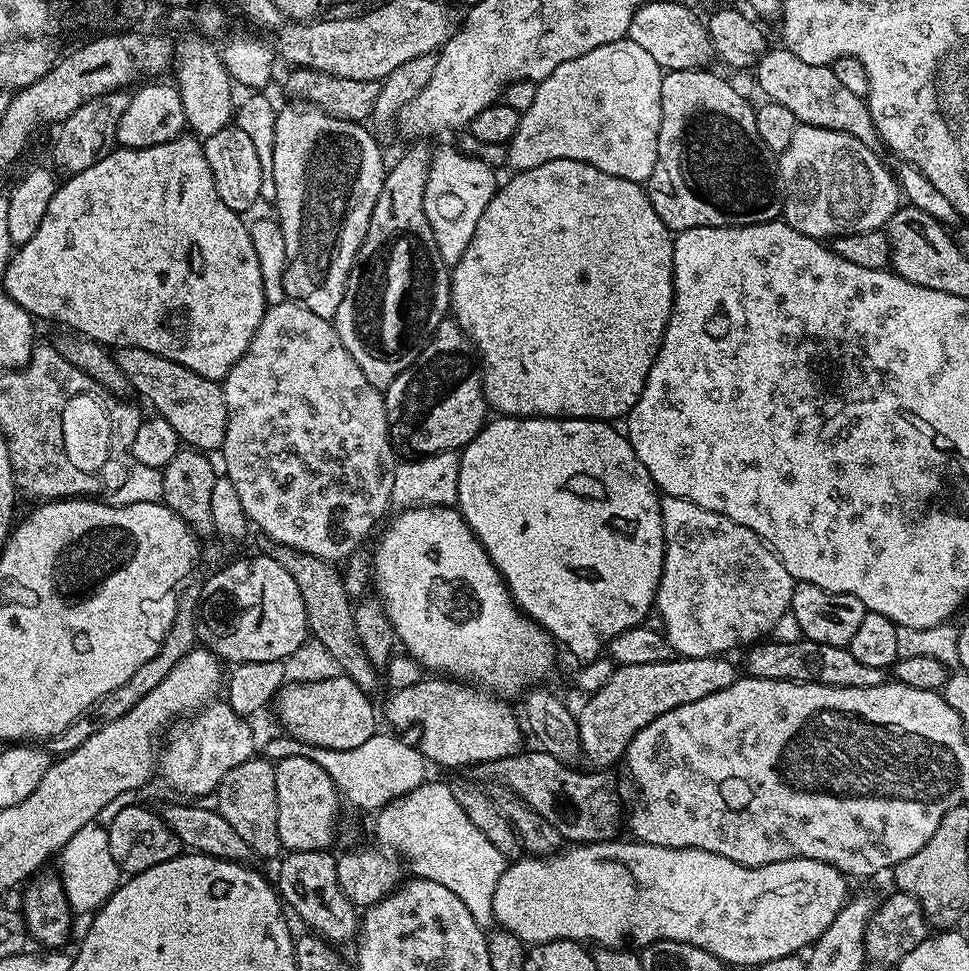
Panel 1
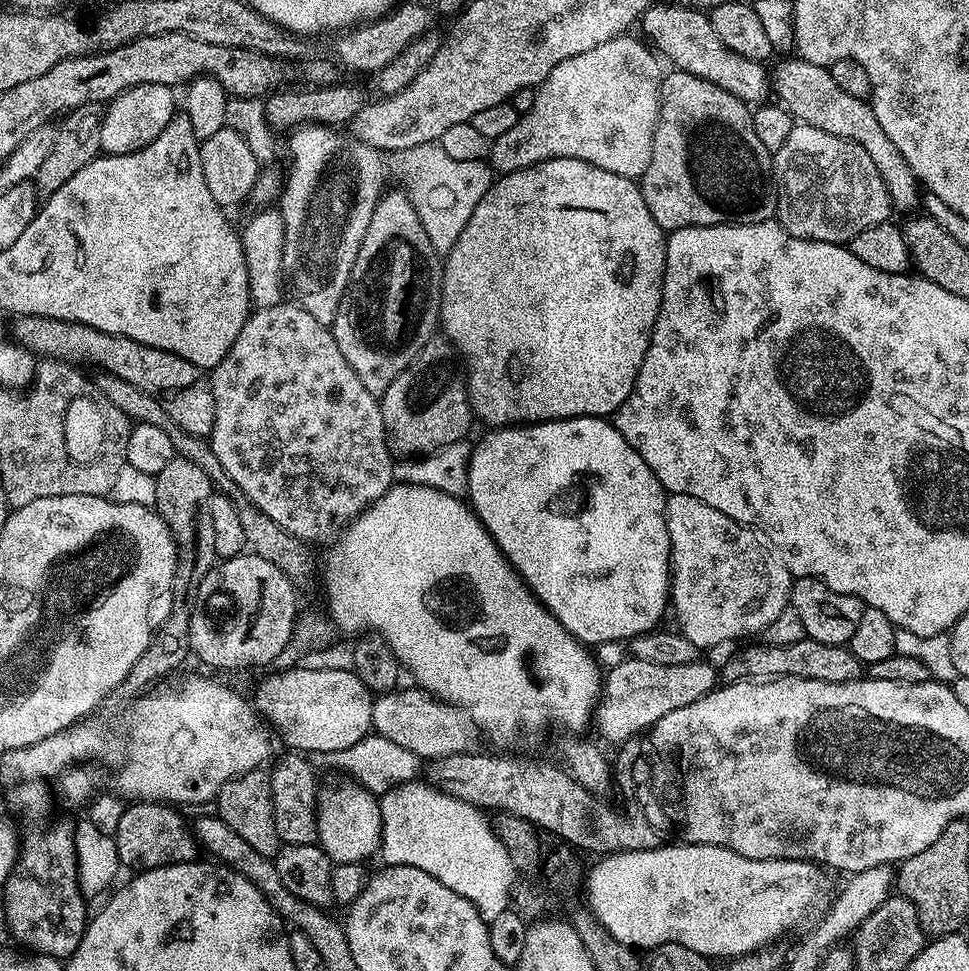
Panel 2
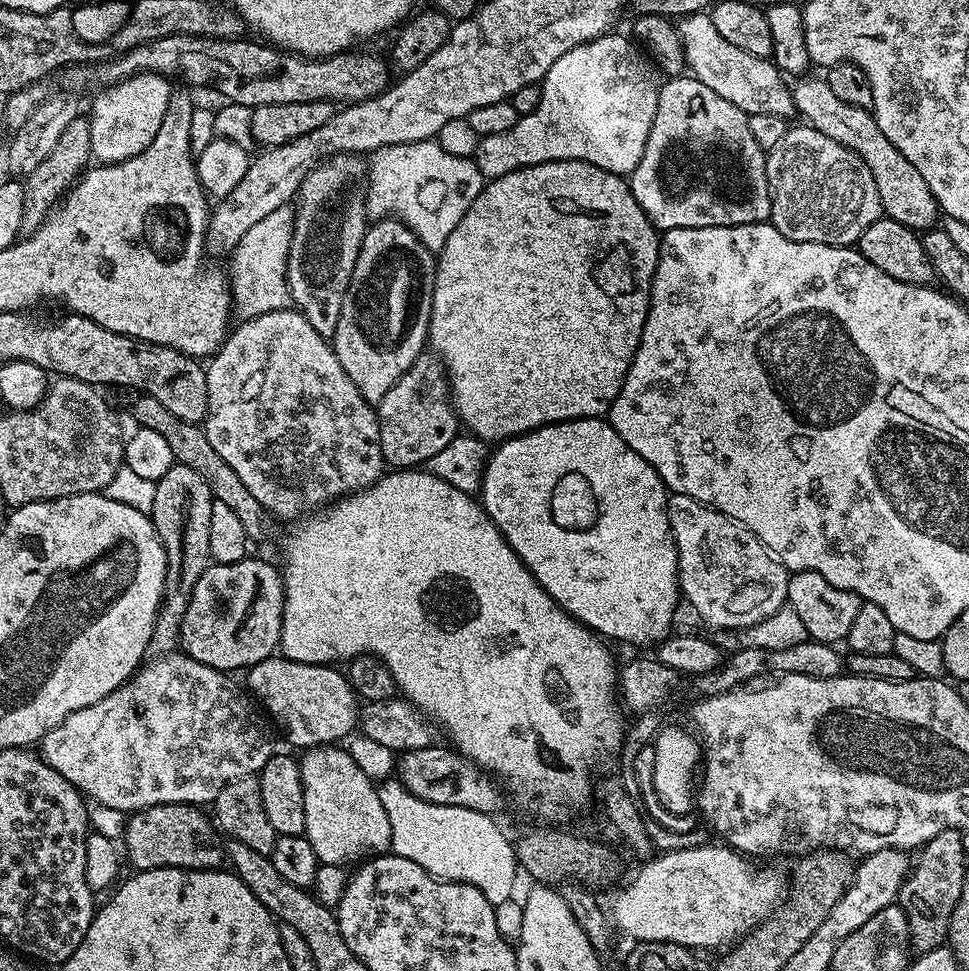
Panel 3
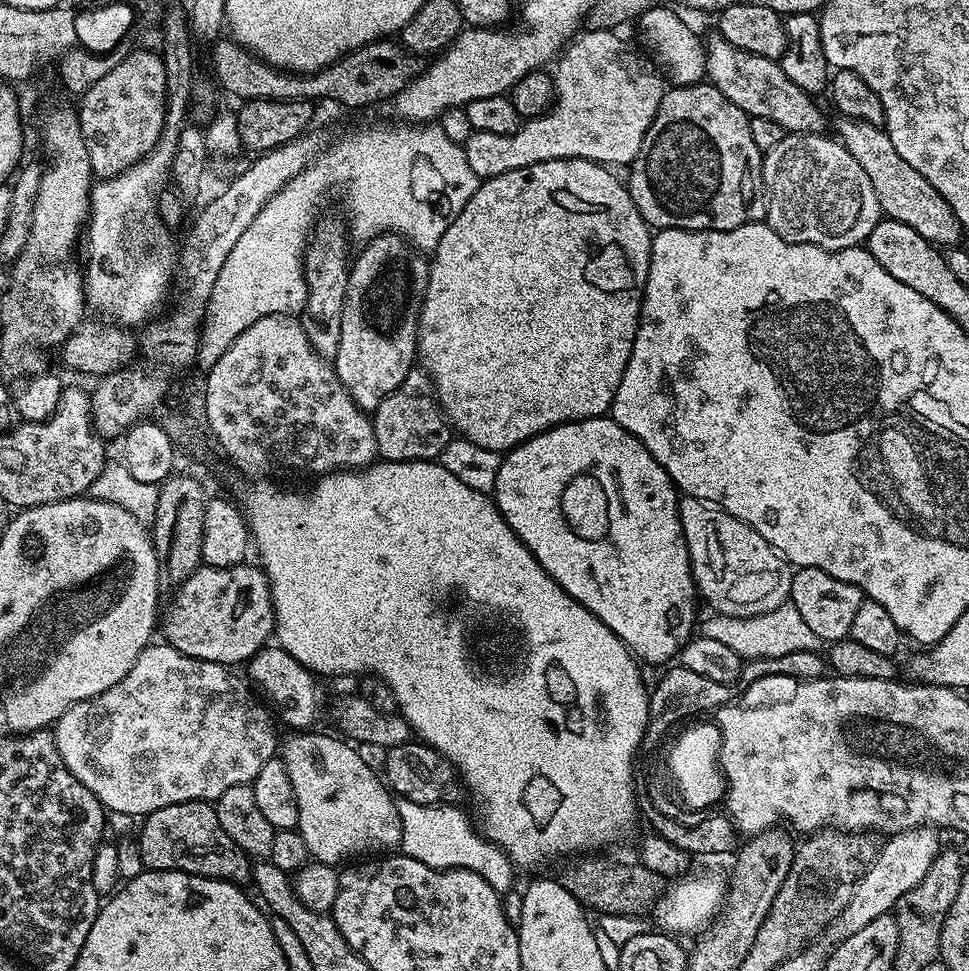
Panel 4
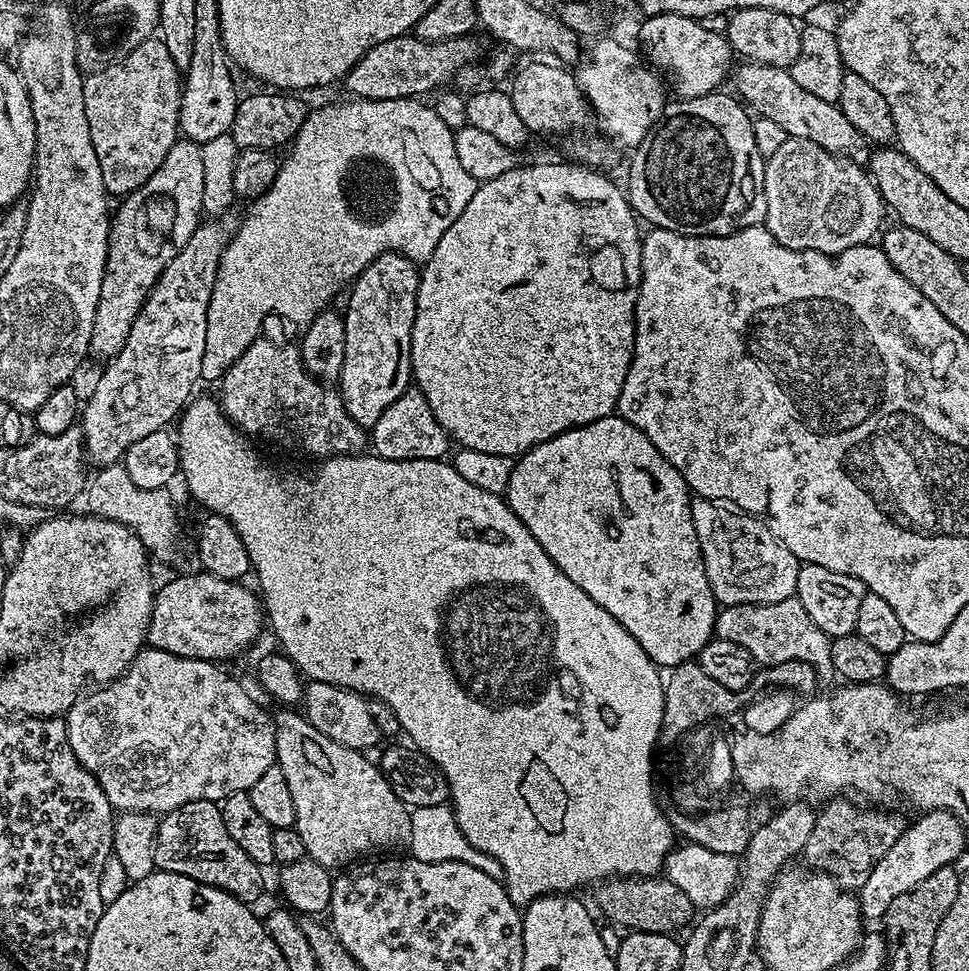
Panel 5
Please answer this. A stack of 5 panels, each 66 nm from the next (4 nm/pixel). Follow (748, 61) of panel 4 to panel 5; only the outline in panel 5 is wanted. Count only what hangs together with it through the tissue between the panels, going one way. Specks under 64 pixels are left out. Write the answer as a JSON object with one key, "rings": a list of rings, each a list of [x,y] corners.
{"rings":[[[744,62],[741,65],[741,68],[737,67],[734,72],[734,80],[736,76],[734,92],[745,105],[750,106],[756,116],[771,118],[774,122],[780,123],[789,138],[809,140],[822,146],[827,152],[834,152],[838,156],[857,162],[865,159],[866,141],[858,130],[854,130],[854,126],[850,126],[846,114],[842,114],[839,103],[831,104],[808,93],[807,90],[802,90],[802,86],[794,82],[792,73],[787,68],[751,62]]]}

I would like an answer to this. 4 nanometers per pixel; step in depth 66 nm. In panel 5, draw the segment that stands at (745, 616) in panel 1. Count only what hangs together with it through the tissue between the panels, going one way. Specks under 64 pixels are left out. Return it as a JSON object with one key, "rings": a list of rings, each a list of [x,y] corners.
{"rings":[[[699,498],[693,499],[692,517],[706,566],[706,578],[710,582],[710,590],[716,595],[717,605],[769,604],[782,602],[796,595],[801,561],[797,560],[794,554],[790,554],[790,550],[786,550],[786,546],[782,546],[780,541],[774,538],[774,534],[764,525],[763,520],[717,501]]]}

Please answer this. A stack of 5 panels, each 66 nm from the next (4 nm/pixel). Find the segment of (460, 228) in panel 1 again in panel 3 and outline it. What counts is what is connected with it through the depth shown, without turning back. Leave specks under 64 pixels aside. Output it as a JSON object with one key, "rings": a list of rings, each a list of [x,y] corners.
{"rings":[[[435,139],[379,148],[369,159],[368,214],[374,220],[390,217],[403,221],[433,254],[438,254],[485,183],[475,159],[454,157]]]}

